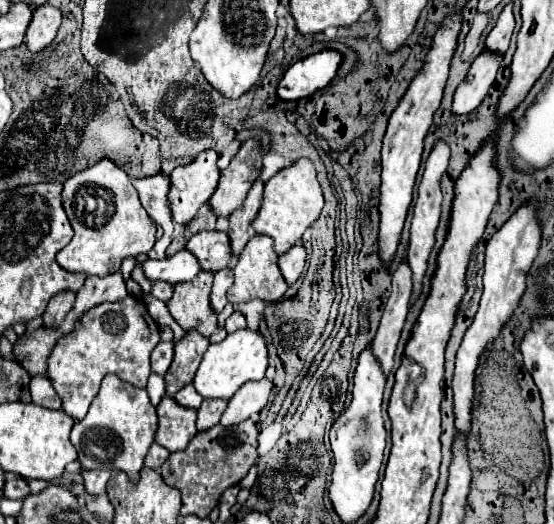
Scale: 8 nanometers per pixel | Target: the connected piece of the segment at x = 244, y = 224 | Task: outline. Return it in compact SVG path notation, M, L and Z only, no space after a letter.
M259 173L259 179L253 183L253 187L249 189L247 193L247 199L243 203L243 207L239 207L237 211L233 211L229 215L229 237L231 237L231 249L233 249L233 255L237 257L241 253L241 249L247 245L249 241L249 235L247 235L247 229L251 225L251 221L257 217L259 213L259 207L261 207L261 201L263 201L263 179L261 179L261 173Z

